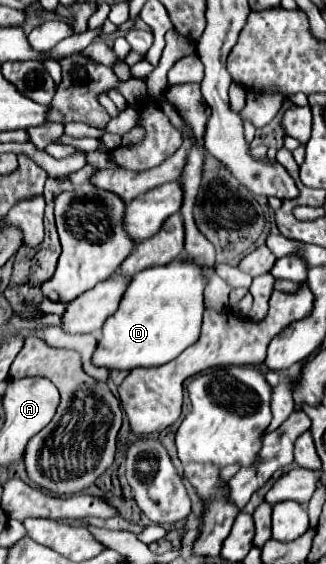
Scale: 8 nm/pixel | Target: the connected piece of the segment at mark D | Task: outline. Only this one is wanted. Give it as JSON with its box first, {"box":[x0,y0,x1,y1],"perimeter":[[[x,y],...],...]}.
{"box":[92,258,208,370],"perimeter":[[[178,258],[178,260],[172,260],[172,264],[150,266],[138,272],[122,296],[120,308],[116,310],[116,314],[112,314],[106,320],[100,342],[98,342],[98,350],[94,352],[92,362],[108,370],[132,370],[138,366],[160,366],[160,364],[174,360],[180,352],[192,346],[200,336],[202,314],[204,314],[204,286],[208,282],[204,274],[204,266],[206,264],[198,260]]]}

